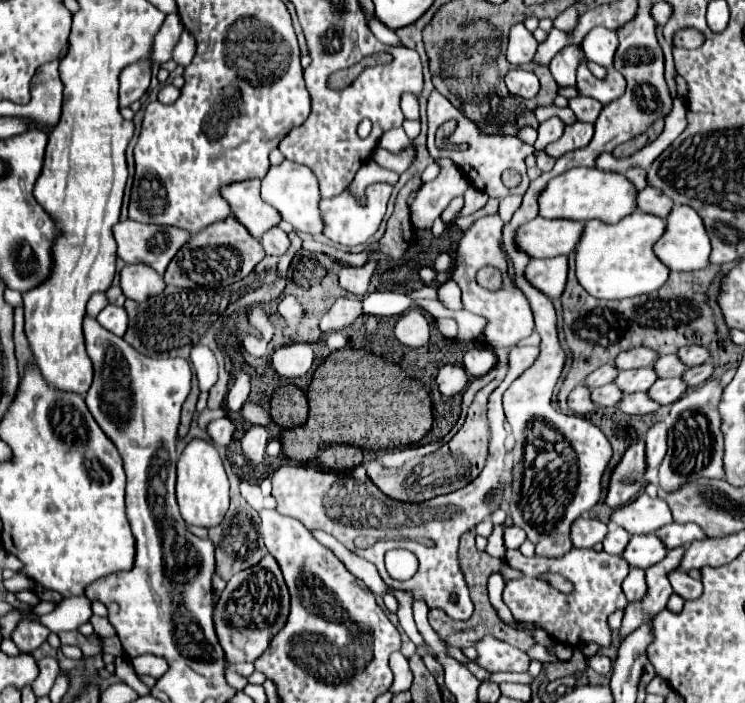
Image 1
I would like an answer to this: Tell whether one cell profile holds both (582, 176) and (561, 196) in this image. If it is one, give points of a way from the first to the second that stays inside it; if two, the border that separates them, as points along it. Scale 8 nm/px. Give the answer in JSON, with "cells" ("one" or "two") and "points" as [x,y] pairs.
{"cells":"one","points":[[567,185]]}

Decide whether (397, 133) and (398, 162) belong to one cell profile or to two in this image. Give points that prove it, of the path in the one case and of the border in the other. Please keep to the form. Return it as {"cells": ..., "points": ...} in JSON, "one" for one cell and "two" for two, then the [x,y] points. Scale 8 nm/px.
{"cells":"two","points":[[378,146],[387,148],[388,150],[394,152],[399,152],[400,150],[403,150],[406,146],[408,146],[408,144],[412,140]]}

